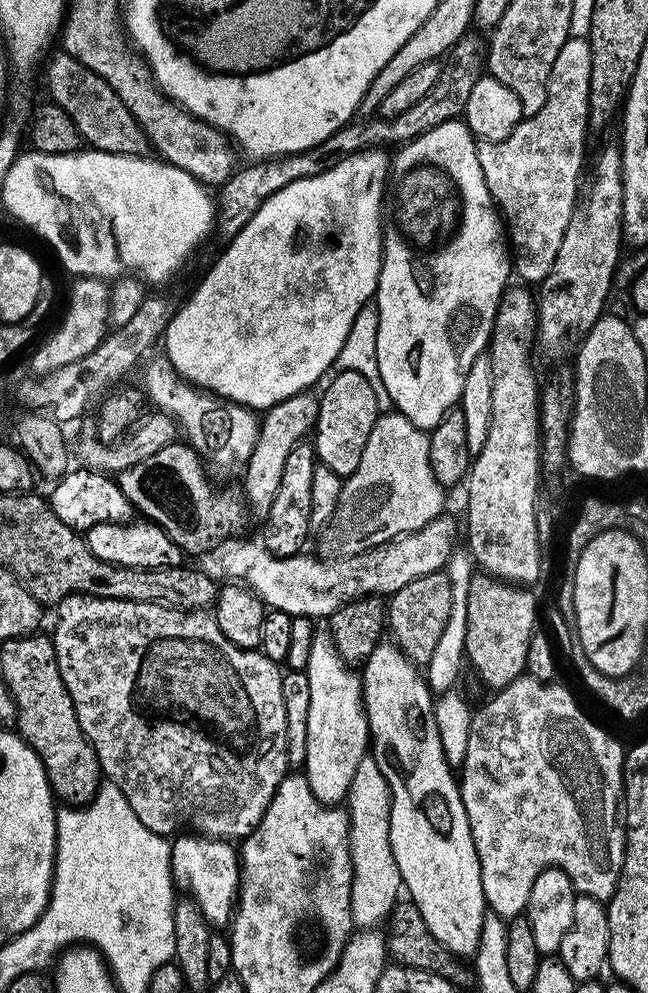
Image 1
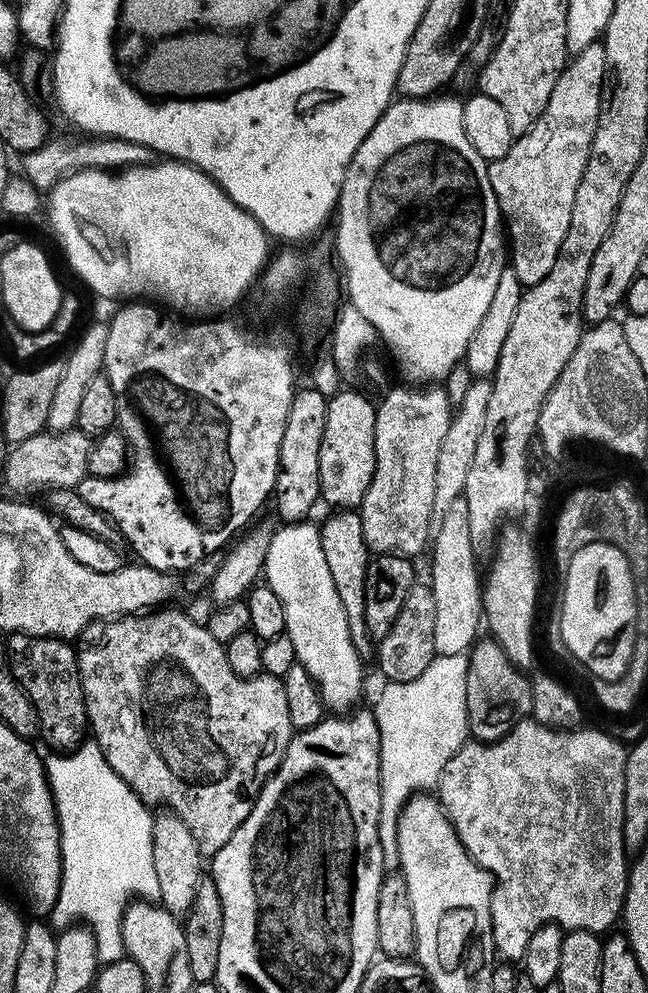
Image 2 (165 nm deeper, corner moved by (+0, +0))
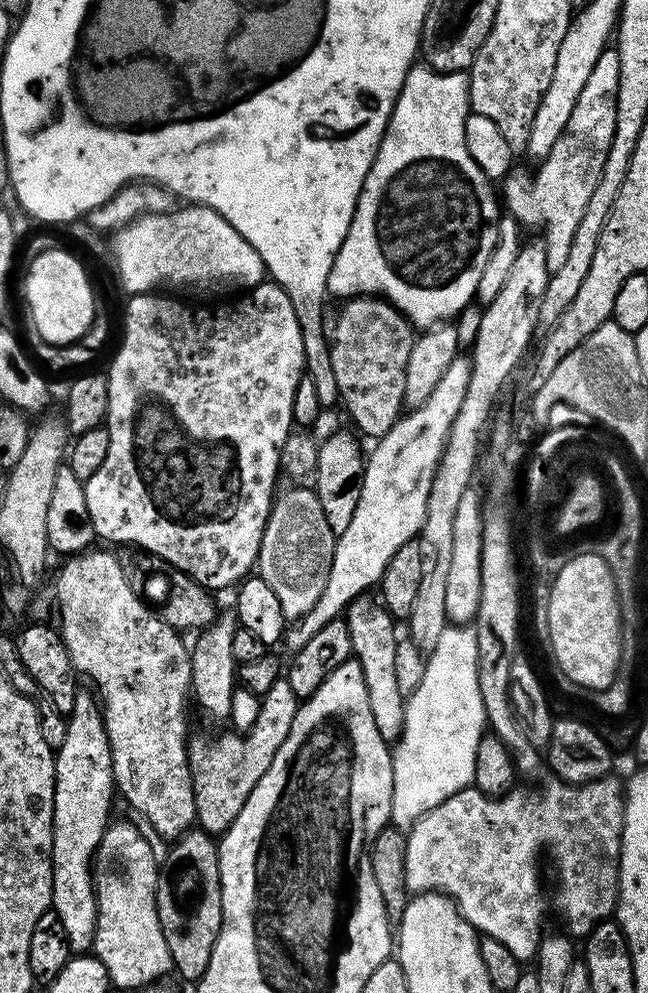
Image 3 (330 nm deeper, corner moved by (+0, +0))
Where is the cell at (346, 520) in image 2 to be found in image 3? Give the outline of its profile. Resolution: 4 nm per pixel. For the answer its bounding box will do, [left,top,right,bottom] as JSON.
[346,595,406,742]

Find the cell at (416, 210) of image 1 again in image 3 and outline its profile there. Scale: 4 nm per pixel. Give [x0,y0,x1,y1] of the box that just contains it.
[328,66,502,330]

